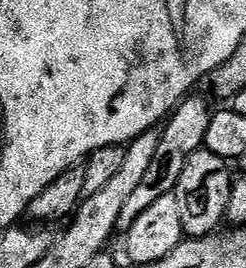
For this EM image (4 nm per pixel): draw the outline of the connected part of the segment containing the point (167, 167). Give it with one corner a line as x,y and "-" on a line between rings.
195,96
184,97
166,118
161,129
157,155
153,155
153,163
149,163
149,171
145,171
145,179
141,179
137,191
133,191
133,195
129,195
129,203
125,203
125,207
121,211
121,222
134,221
137,214
145,211
145,207
151,206
156,199
161,199
161,195
175,192
177,183
181,179
181,171
185,171
185,163
191,158
191,154
204,148
203,140
205,131
209,131
213,106
205,98

